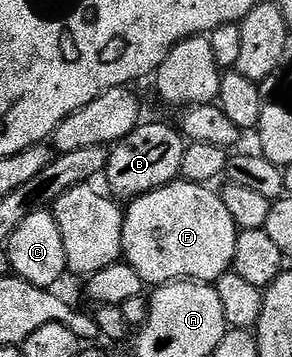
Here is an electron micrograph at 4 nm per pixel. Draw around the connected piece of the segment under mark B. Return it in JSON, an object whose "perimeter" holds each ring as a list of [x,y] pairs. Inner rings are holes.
{"perimeter":[[[141,122],[128,136],[111,148],[108,156],[106,178],[107,190],[117,200],[131,201],[160,187],[177,182],[182,169],[182,157],[186,140],[175,126],[167,127],[164,123]]]}

